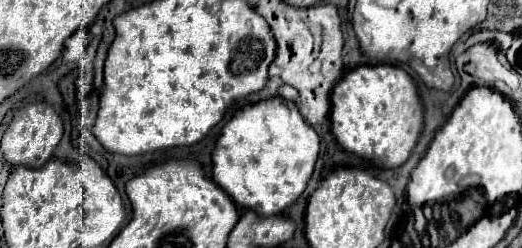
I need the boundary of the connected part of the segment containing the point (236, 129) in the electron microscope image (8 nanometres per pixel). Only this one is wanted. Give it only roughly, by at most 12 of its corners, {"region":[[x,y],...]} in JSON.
{"region":[[295,103],[237,111],[213,179],[257,215],[305,191],[319,153]]}

